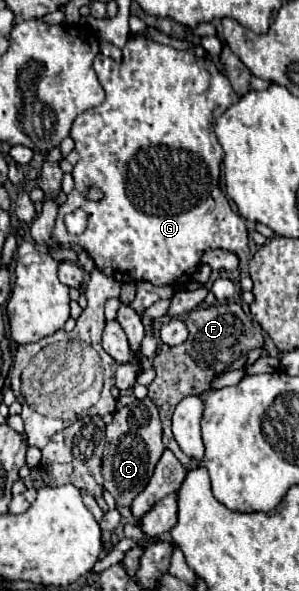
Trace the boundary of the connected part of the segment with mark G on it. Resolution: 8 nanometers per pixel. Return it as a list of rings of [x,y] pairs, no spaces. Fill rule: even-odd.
[[[129,38],[121,52],[119,62],[103,54],[95,56],[95,74],[105,90],[105,102],[87,110],[73,122],[71,138],[75,140],[81,162],[77,162],[71,172],[75,188],[59,206],[51,238],[59,246],[67,242],[81,244],[95,266],[117,282],[147,280],[157,286],[181,286],[197,270],[199,258],[209,248],[223,248],[245,260],[249,254],[247,228],[219,190],[223,148],[213,132],[215,120],[235,104],[239,96],[231,88],[227,76],[221,74],[209,58],[197,58],[187,50],[177,50],[149,38]],[[89,186],[101,188],[105,198],[101,202],[87,202],[83,192]],[[77,208],[87,212],[89,224],[81,236],[71,236],[65,230],[63,216]]]

